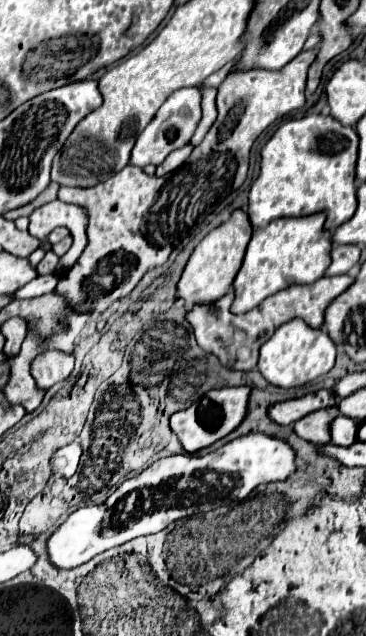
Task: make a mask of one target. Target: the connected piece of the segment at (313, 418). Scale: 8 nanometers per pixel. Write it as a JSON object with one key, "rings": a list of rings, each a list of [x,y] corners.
{"rings":[[[318,409],[308,413],[298,423],[294,423],[294,433],[310,443],[328,443],[330,441],[330,421],[338,415],[336,409]]]}

